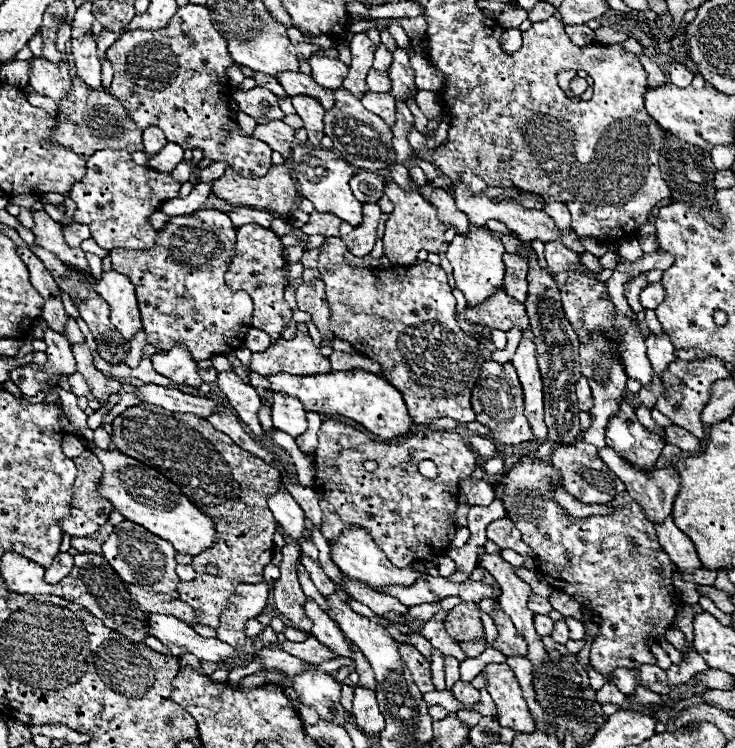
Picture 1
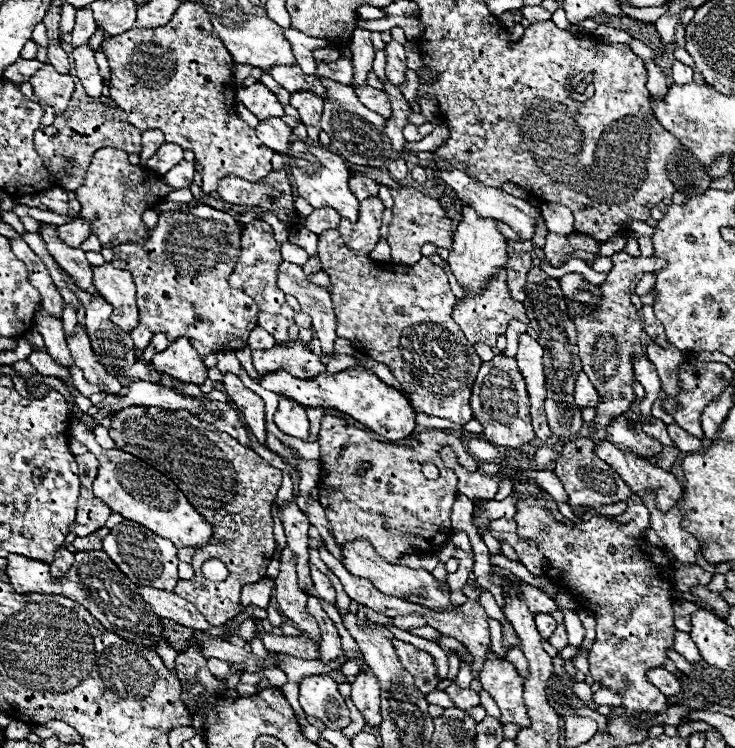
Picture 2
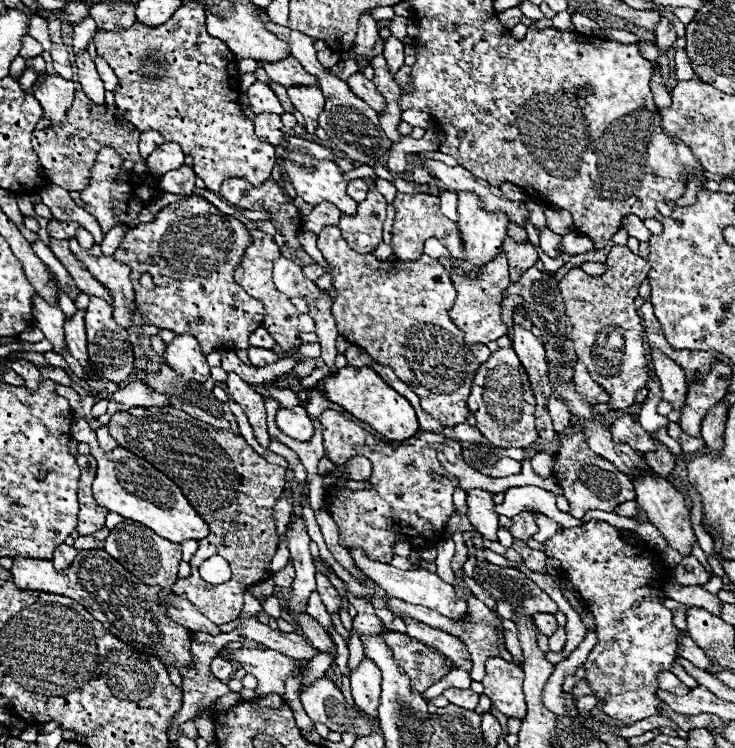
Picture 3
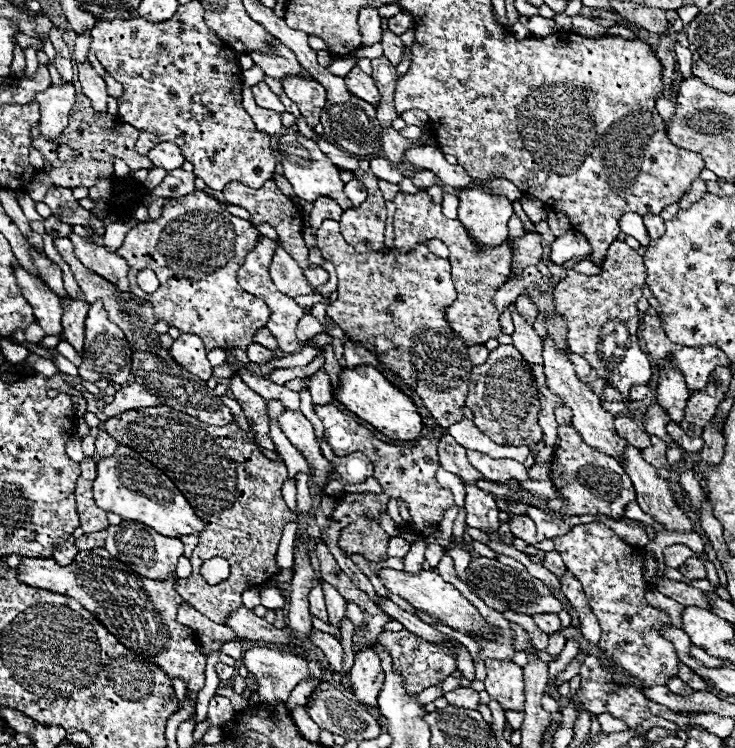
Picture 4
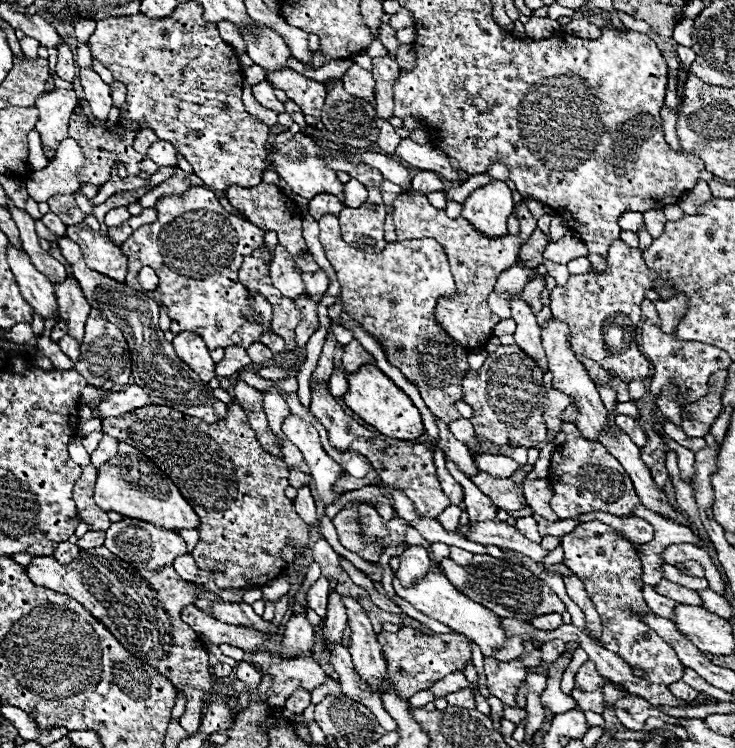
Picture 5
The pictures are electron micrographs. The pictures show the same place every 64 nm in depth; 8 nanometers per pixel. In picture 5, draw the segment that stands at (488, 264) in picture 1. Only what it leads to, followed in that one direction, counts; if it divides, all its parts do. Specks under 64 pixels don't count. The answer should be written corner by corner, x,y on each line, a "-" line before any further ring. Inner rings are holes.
492,180
490,184
474,190
464,202
462,216
486,236
506,236
506,220
514,212
514,200
504,180

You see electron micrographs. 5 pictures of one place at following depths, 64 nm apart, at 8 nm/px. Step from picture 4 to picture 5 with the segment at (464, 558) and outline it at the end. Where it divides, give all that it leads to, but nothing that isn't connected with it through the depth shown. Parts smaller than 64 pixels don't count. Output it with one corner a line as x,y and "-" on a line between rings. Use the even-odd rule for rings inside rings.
451,546
449,557
458,565
466,566
472,562
473,554
461,548

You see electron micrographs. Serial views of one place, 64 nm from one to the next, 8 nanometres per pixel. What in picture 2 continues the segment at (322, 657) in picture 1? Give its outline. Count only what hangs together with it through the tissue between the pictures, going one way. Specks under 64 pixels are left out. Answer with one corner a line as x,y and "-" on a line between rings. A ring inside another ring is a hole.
256,630
256,638
262,640
268,652
290,654
304,660
318,660
318,644
314,644
314,640
308,636
276,636
272,632

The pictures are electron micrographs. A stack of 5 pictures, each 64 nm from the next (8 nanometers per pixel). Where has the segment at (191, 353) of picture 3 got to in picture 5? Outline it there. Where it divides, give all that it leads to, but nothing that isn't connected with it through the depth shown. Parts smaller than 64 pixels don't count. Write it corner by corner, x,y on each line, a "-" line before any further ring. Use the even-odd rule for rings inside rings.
180,332
172,340
176,354
202,378
202,382
210,382
216,372
214,372
214,360
210,358
210,352
204,344
204,340
192,332

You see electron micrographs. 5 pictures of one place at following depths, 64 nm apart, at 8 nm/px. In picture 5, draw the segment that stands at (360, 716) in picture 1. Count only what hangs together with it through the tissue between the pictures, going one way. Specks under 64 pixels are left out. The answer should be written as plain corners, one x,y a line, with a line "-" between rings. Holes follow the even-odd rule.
342,596
342,602
346,606
348,626
352,632
348,652
352,654
354,668
358,670
362,680
366,680
374,690
378,690
378,684
386,672
386,662
382,658
380,644
376,642
376,632
356,598

